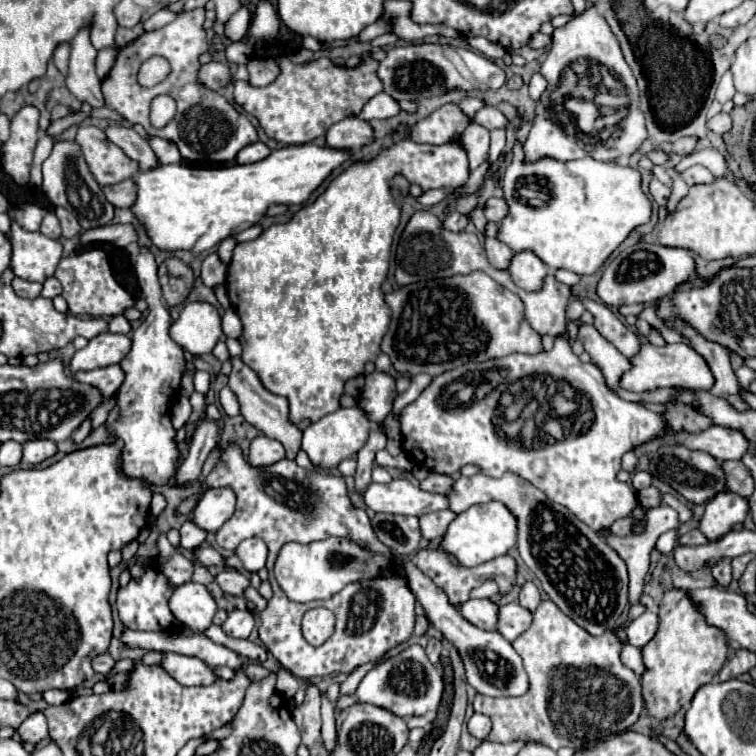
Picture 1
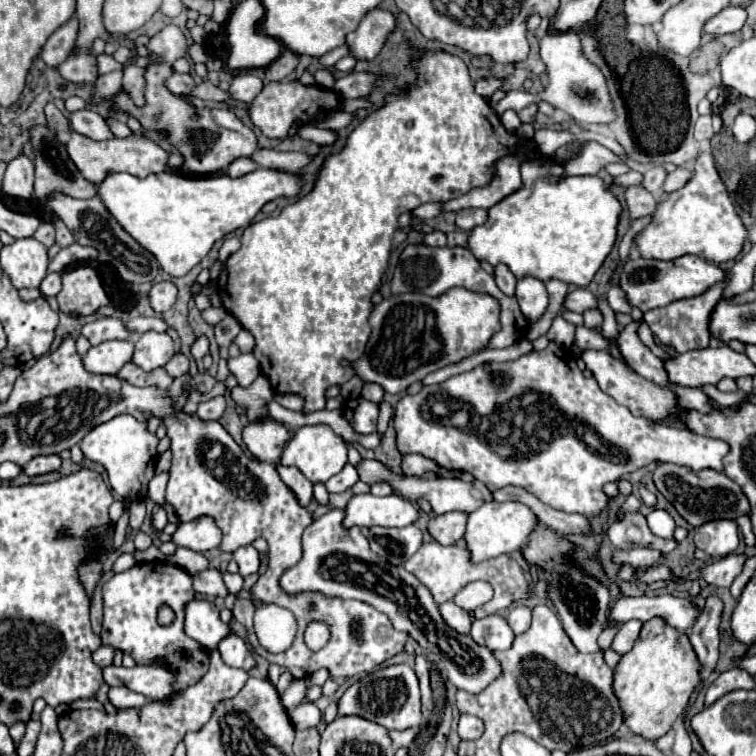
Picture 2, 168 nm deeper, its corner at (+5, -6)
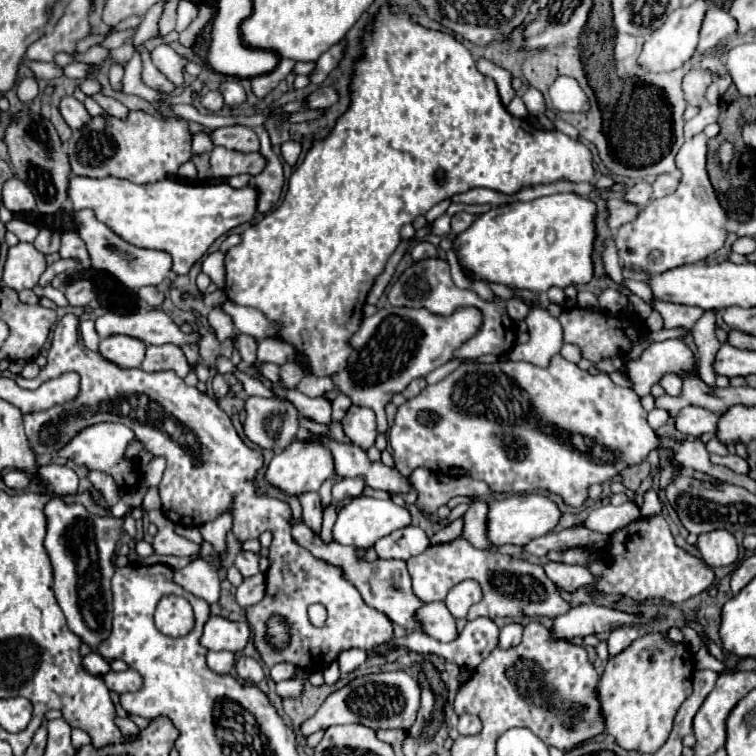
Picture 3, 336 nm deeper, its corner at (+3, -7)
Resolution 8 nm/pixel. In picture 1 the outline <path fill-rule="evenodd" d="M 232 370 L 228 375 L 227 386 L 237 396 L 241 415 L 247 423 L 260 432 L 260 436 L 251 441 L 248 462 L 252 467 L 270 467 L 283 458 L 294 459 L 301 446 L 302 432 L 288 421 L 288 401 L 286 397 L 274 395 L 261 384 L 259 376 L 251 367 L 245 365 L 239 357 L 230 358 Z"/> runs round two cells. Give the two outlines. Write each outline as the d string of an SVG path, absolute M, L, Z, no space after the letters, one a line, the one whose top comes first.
M232 356L230 360L232 370L231 374L228 375L227 386L239 400L240 414L243 415L247 423L257 428L260 434L281 442L282 446L285 447L286 458L295 460L301 446L302 432L296 425L288 421L288 401L286 397L274 395L274 393L267 391L261 384L257 373L251 367L245 365L241 358Z
M260 434L251 441L247 460L252 464L252 467L270 467L283 458L286 458L285 447L281 442L277 442L277 439Z

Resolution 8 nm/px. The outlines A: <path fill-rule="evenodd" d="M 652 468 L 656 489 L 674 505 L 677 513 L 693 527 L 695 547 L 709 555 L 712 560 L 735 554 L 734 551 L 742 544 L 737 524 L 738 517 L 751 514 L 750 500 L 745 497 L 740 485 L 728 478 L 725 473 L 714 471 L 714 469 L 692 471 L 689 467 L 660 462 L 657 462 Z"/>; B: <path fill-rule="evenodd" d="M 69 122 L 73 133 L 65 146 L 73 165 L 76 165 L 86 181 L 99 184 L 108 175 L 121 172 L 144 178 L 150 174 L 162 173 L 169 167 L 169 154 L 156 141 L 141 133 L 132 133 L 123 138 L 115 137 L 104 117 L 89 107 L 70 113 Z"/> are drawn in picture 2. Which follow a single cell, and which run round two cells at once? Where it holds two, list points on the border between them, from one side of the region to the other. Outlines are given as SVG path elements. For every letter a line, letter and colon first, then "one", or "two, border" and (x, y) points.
A: two, border (736, 522), (727, 518), (718, 518), (704, 522), (694, 529)
B: two, border (73, 132), (79, 132), (93, 140), (114, 137)

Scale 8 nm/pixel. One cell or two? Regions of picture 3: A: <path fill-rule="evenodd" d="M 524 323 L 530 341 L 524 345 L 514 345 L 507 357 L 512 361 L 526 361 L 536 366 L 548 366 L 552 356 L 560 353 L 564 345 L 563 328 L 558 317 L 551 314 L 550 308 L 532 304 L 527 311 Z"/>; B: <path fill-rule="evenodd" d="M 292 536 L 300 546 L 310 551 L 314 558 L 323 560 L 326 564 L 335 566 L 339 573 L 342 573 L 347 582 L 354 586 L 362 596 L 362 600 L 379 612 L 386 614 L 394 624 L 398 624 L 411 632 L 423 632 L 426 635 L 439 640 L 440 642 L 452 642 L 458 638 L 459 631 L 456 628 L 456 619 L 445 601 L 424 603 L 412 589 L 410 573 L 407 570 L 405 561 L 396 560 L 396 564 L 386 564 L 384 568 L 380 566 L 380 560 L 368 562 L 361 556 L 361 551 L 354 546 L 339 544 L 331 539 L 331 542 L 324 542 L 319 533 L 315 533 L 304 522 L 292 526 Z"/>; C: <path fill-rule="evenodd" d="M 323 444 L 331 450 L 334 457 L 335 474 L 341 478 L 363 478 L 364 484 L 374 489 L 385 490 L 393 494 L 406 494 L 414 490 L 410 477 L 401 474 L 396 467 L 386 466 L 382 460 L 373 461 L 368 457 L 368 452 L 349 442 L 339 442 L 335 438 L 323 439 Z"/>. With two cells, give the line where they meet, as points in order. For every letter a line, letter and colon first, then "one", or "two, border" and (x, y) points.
A: one
B: two, border (425, 603), (417, 612), (418, 620), (422, 624), (422, 631)
C: one

